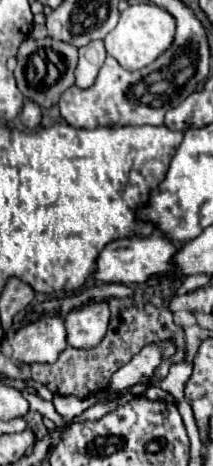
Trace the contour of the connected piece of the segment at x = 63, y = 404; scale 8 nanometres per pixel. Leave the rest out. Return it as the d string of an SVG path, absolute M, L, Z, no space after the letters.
M96 392L96 394L90 394L88 398L76 398L76 396L60 396L60 394L56 394L54 396L54 406L56 406L58 414L62 414L66 418L74 418L74 416L82 414L86 408L94 406L100 400L102 394L104 392Z

